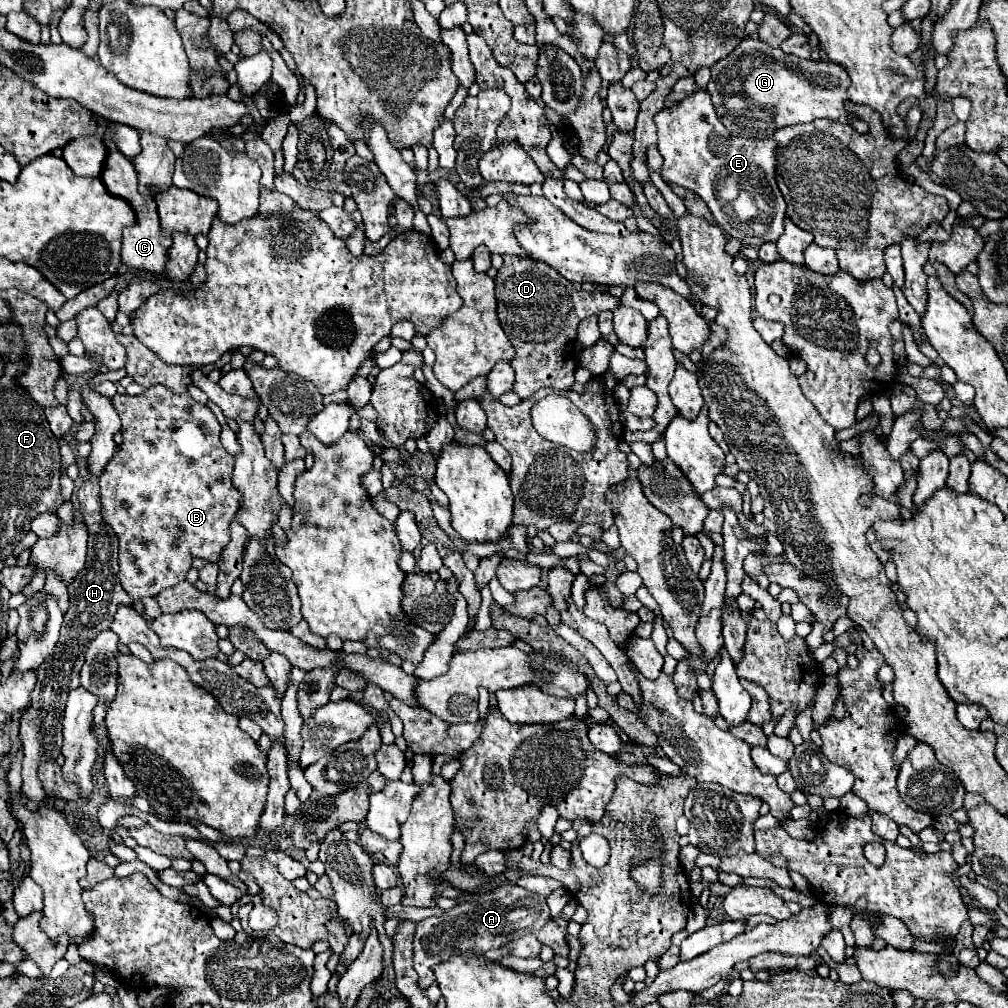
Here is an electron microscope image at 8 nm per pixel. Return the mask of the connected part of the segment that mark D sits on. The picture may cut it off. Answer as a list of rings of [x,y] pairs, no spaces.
[[[504,255],[504,265],[496,275],[496,297],[500,325],[516,349],[510,365],[516,371],[514,393],[520,399],[532,397],[542,387],[568,391],[578,367],[574,347],[578,323],[588,315],[614,311],[620,305],[620,299],[610,293],[576,291],[550,265],[520,255]]]

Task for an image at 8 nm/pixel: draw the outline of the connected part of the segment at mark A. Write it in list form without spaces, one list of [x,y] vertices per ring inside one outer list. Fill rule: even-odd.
[[[518,885],[514,887],[496,887],[486,891],[476,903],[456,905],[454,909],[442,913],[440,917],[428,917],[416,925],[414,933],[414,969],[418,973],[420,989],[428,989],[436,979],[432,965],[448,961],[454,953],[466,953],[472,949],[490,951],[498,949],[514,939],[532,935],[550,921],[550,909],[546,897],[530,893]]]

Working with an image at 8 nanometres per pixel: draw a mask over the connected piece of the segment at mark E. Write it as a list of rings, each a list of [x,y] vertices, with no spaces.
[[[696,89],[684,101],[656,113],[658,151],[664,157],[662,177],[666,183],[696,191],[714,215],[714,221],[744,245],[760,247],[784,233],[786,203],[774,179],[776,143],[772,139],[732,137],[718,121],[706,89]]]

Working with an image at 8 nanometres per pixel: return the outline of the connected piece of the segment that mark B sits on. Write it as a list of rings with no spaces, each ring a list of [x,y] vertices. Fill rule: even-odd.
[[[154,385],[154,387],[148,387],[142,395],[136,395],[136,397],[130,397],[130,395],[114,395],[112,397],[112,403],[122,419],[122,435],[124,435],[124,443],[116,449],[114,457],[108,461],[104,473],[100,475],[100,501],[102,501],[102,517],[104,521],[114,529],[114,533],[118,535],[118,541],[120,541],[120,581],[122,581],[122,587],[124,591],[134,599],[134,601],[140,601],[144,597],[152,597],[156,595],[158,591],[166,589],[166,587],[172,587],[180,581],[186,579],[186,573],[192,569],[192,561],[198,559],[198,557],[204,557],[212,563],[216,563],[224,551],[224,547],[230,543],[230,521],[232,517],[238,513],[240,509],[240,491],[234,487],[232,483],[232,469],[234,469],[234,457],[222,447],[220,443],[220,423],[216,421],[214,413],[202,405],[202,403],[196,403],[188,393],[182,393],[182,395],[176,395],[172,393],[166,385]]]

